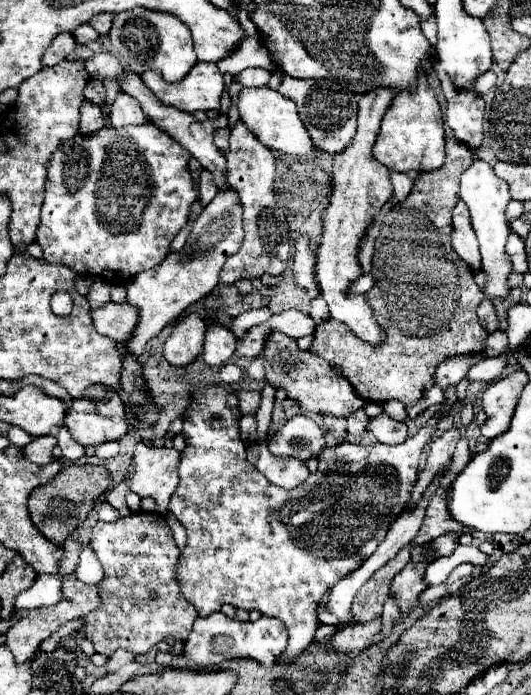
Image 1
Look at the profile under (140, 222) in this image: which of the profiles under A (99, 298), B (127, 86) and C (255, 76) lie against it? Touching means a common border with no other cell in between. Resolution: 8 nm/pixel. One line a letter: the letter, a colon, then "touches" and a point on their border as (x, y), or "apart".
A: touches (104, 279)
B: touches (171, 137)
C: apart

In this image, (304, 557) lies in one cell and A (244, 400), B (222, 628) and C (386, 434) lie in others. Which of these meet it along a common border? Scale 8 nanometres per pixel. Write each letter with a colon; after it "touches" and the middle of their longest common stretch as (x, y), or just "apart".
A: touches (237, 402)
B: touches (285, 628)
C: touches (392, 444)

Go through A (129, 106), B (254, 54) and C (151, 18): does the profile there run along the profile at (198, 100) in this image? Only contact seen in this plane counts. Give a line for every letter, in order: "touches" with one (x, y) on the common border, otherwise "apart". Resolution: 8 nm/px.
A: apart
B: touches (219, 69)
C: touches (164, 78)

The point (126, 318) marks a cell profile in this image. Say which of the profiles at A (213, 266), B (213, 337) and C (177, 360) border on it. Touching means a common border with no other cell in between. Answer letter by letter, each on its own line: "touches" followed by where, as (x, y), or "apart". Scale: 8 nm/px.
A: touches (134, 328)
B: apart
C: apart

